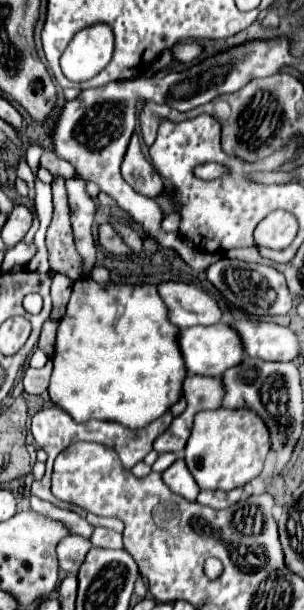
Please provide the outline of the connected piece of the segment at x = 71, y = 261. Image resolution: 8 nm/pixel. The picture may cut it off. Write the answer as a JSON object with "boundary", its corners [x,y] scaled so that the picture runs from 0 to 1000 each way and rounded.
{"boundary":[[[178,289],[171,325],[178,325],[178,348],[151,380],[151,407],[164,420],[164,436],[178,446],[217,449],[230,459],[257,459],[263,416],[250,416],[250,403],[237,390],[224,315],[217,315],[204,289]]]}

